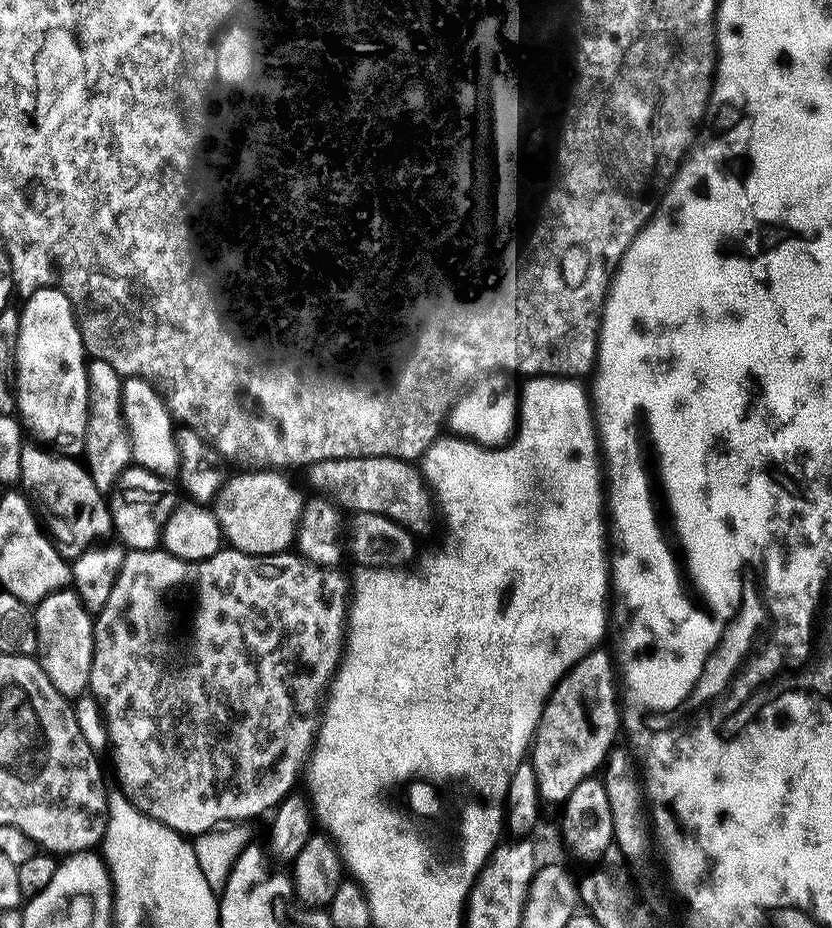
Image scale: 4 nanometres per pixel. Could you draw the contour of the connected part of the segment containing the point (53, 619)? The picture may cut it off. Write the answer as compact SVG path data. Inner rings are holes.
M65 590L47 596L41 604L35 605L36 647L38 659L46 678L63 696L79 698L89 691L94 620L84 609L75 591Z

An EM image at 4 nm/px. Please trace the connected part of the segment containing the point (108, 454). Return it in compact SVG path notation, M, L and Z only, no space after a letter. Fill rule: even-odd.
M89 359L88 366L88 425L84 435L83 463L88 469L94 486L105 494L116 487L116 480L125 468L133 463L132 447L128 437L128 428L124 425L124 407L122 406L122 378L110 366L110 362Z

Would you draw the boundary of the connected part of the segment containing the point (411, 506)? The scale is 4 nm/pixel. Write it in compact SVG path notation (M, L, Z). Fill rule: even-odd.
M351 456L337 460L318 460L307 465L308 484L313 493L329 501L344 500L348 508L357 512L372 512L387 516L404 529L417 530L428 524L428 515L434 512L430 489L415 463L393 456Z

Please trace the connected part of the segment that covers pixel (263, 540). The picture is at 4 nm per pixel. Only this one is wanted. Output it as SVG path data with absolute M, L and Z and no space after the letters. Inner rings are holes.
M244 470L241 476L229 475L224 485L218 490L214 501L214 511L223 539L228 540L233 549L251 556L277 556L280 552L288 552L296 539L296 529L300 526L300 514L304 511L305 497L300 497L298 489L287 480L287 475L276 470Z

